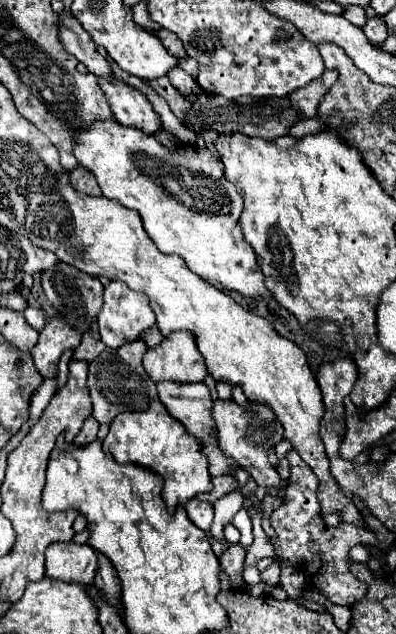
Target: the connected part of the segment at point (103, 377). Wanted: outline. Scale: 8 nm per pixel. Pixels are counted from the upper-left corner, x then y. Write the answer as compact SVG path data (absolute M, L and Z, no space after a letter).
M133 341L117 351L105 349L89 363L89 391L93 399L93 417L99 421L99 425L111 423L119 413L125 411L145 411L153 399L157 399L157 387L147 377L141 357L147 351L147 345L143 341Z

